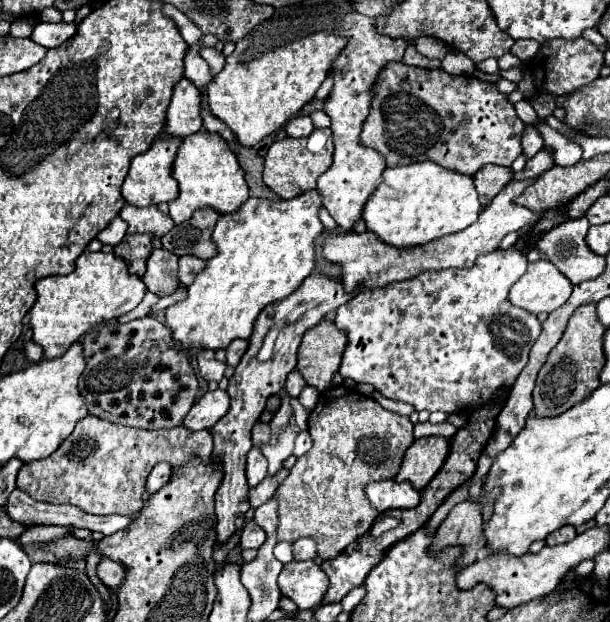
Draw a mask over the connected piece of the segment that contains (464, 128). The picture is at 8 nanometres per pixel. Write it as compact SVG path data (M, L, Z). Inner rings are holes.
M389 62L381 72L373 86L375 90L371 100L371 112L361 130L361 144L375 148L379 154L385 156L387 166L403 166L413 162L429 160L429 150L439 144L439 166L457 170L461 174L473 176L485 164L497 166L511 166L515 158L523 152L521 148L521 132L523 122L515 114L513 104L507 102L507 96L497 92L493 84L481 82L475 76L453 76L445 70L425 70L407 66L403 62Z

